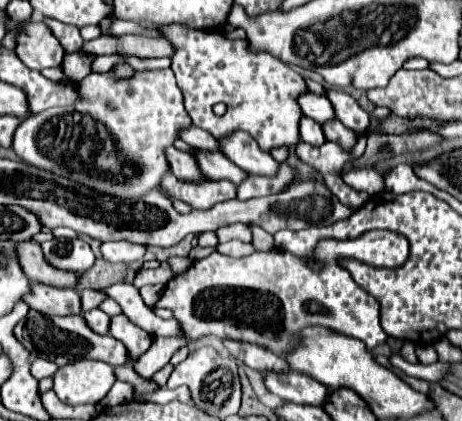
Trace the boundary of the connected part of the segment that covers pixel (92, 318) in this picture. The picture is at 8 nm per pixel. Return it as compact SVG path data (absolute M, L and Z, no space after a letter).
M94 308L94 310L90 310L90 312L86 312L86 314L82 314L84 316L84 320L86 320L86 324L96 332L96 334L108 334L108 326L110 326L110 318L108 316L104 316L104 312L100 312L98 308Z

